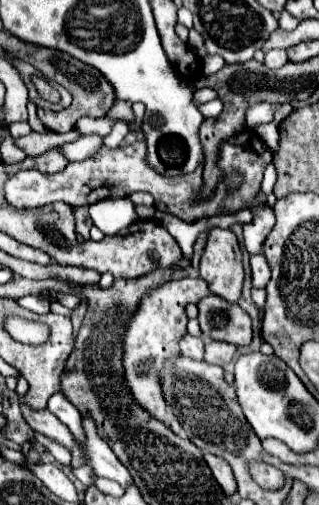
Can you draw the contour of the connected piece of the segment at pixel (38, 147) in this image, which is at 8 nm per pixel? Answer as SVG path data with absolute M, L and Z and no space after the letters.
M75 130L67 132L67 134L55 134L55 132L47 132L47 134L41 134L41 132L31 132L23 138L17 138L17 144L29 154L29 156L39 156L43 152L47 152L49 148L53 146L61 146L61 144L67 144L67 142L73 142L77 140L79 134Z

